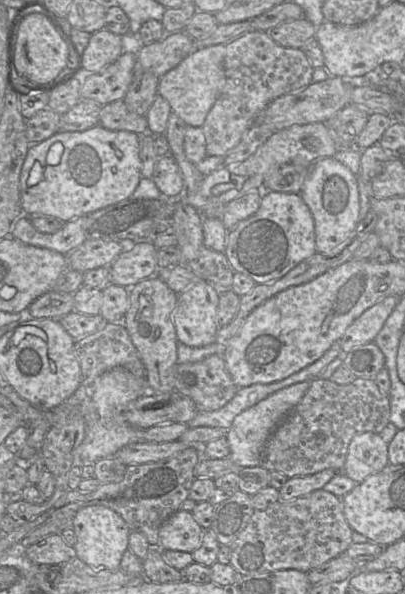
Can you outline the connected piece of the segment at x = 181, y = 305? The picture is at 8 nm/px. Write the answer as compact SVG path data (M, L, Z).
M206 281L191 285L178 294L173 322L178 341L189 347L216 342L220 291Z

